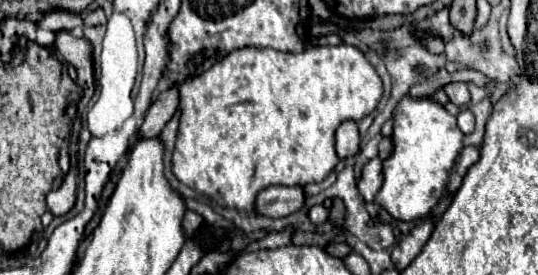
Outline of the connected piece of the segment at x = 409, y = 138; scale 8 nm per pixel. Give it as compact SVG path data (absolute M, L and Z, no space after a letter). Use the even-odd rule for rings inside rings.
M404 97L394 111L394 151L384 161L384 183L376 195L376 203L384 207L396 221L416 221L426 217L444 195L450 171L462 149L464 133L440 103L432 99Z

